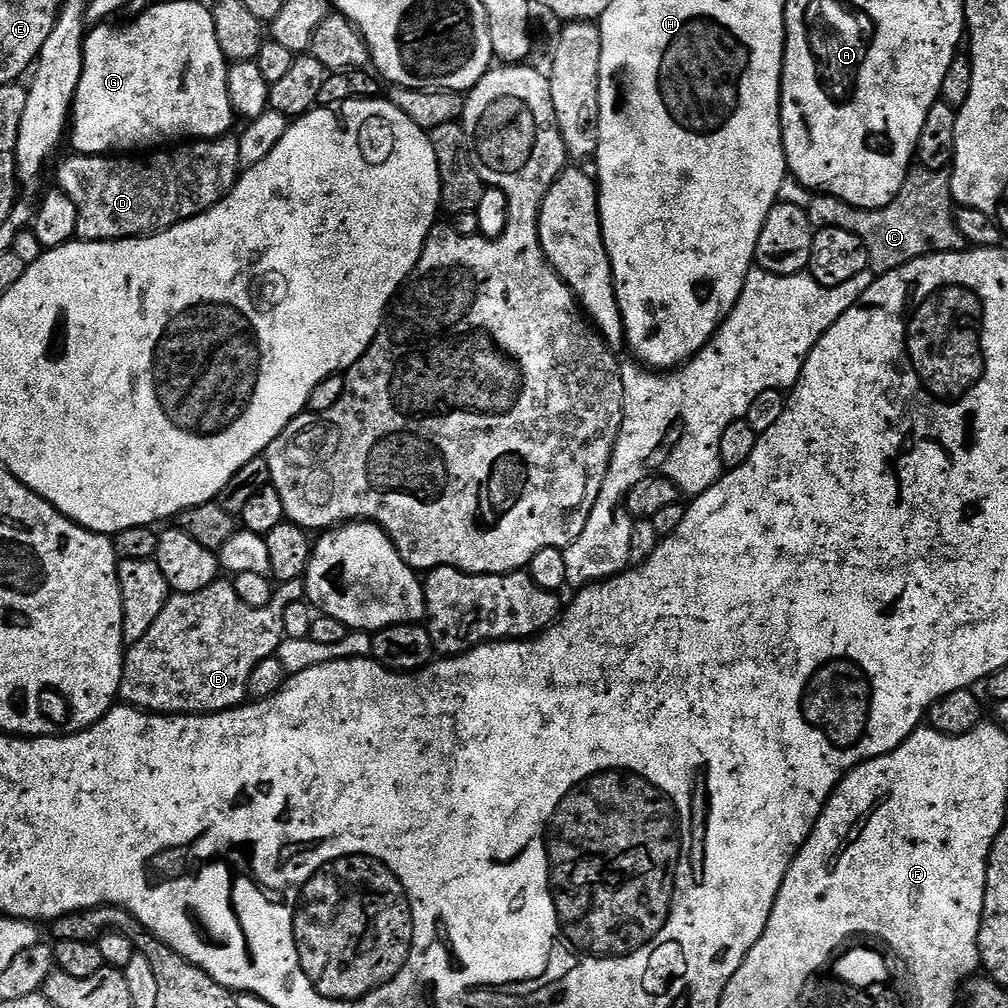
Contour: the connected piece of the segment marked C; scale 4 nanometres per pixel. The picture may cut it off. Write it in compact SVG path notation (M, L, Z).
M913 167L900 193L884 208L855 208L837 196L816 194L807 210L813 229L850 230L850 234L862 238L868 251L869 269L876 274L898 270L923 256L963 252L966 248L956 225L952 181L944 172L929 168Z

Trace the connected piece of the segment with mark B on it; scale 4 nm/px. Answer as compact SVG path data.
M217 578L210 586L197 592L169 595L162 614L158 614L158 618L154 618L154 626L146 630L146 638L127 649L119 699L143 712L170 716L195 716L239 708L249 699L250 678L258 664L277 655L279 644L285 640L286 610L294 602L304 599L303 579L280 584L273 591L271 602L264 608L246 606L246 602L238 598L232 583L227 579L224 581L224 578Z

